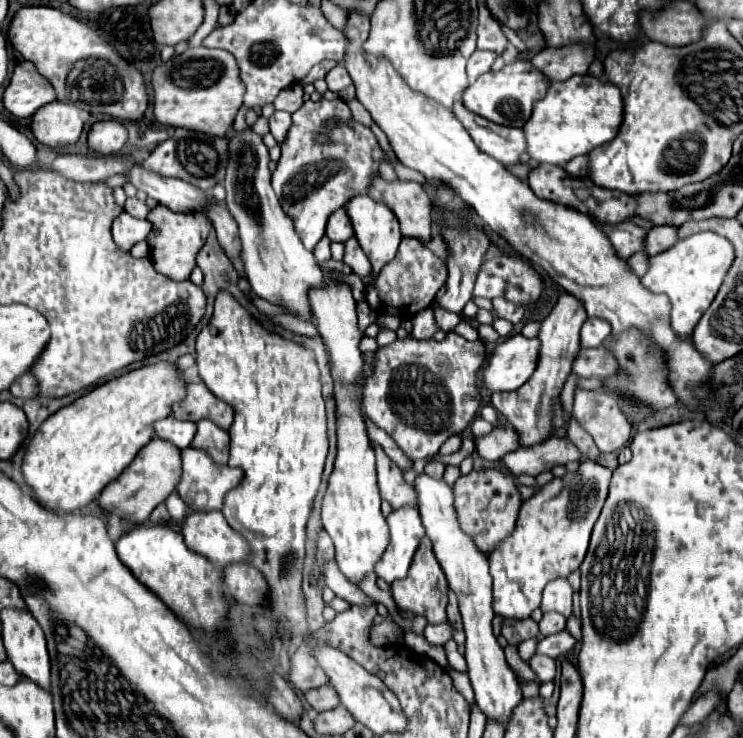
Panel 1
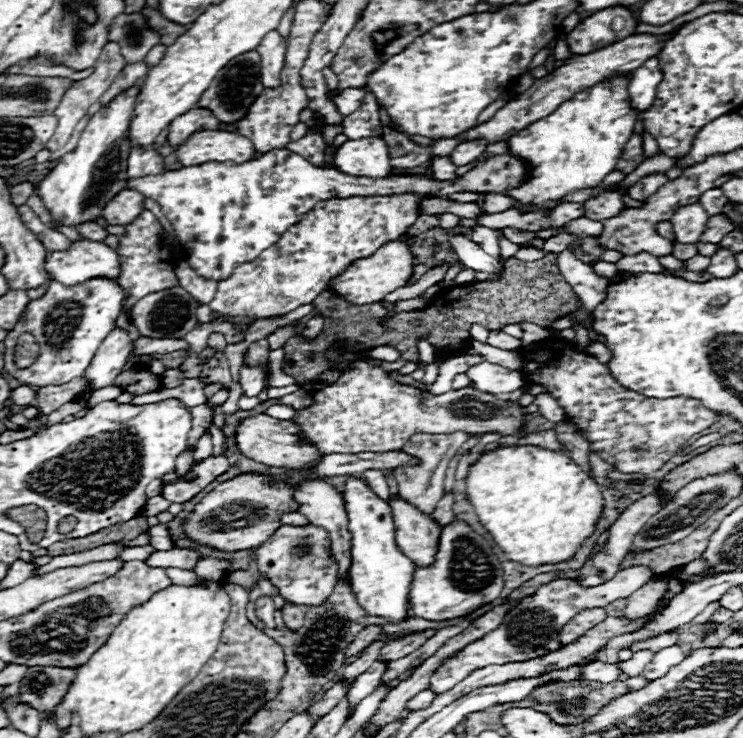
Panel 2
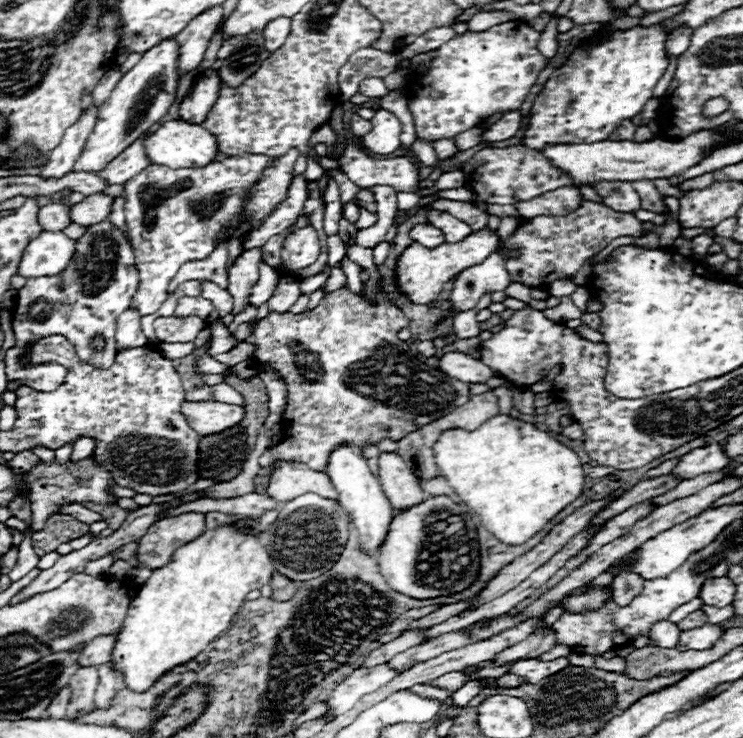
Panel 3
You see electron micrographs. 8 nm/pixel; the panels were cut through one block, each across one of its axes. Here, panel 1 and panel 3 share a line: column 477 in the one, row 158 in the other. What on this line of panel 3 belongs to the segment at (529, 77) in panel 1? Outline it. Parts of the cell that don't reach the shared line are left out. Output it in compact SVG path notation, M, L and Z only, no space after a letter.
M168 38L152 46L142 54L140 62L122 76L116 84L108 100L98 110L98 124L90 134L90 140L74 164L74 170L98 172L108 162L112 162L124 148L128 148L134 140L138 140L144 132L148 132L154 124L158 124L170 110L176 100L178 88L178 42L176 38Z

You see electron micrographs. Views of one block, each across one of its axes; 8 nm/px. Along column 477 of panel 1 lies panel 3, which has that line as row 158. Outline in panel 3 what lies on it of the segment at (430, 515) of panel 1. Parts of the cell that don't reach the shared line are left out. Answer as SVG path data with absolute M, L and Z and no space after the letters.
M702 130L696 136L686 136L678 142L668 140L648 140L648 142L612 142L602 140L594 144L552 144L544 146L540 152L550 160L550 164L562 170L574 184L594 184L598 180L654 180L654 178L670 178L678 172L688 170L698 164L702 156L702 148L710 146L714 138L720 134L712 130Z

